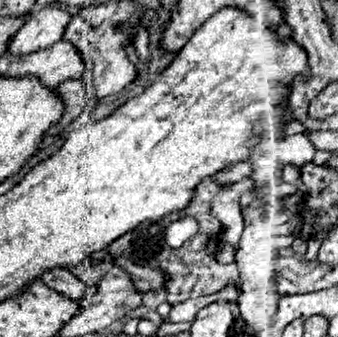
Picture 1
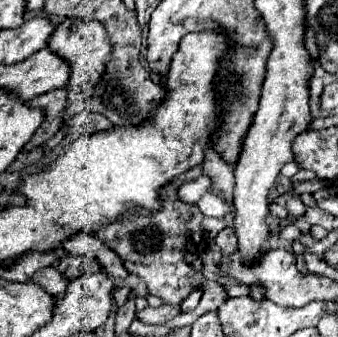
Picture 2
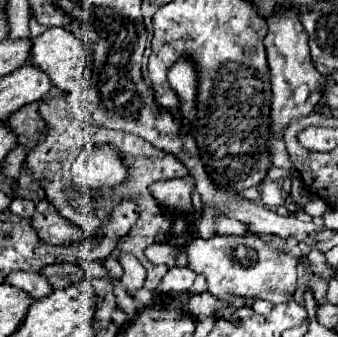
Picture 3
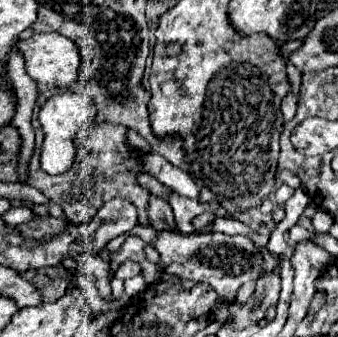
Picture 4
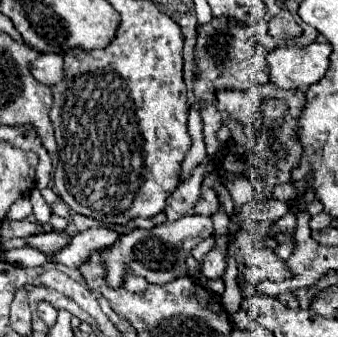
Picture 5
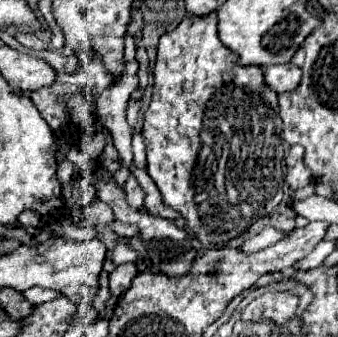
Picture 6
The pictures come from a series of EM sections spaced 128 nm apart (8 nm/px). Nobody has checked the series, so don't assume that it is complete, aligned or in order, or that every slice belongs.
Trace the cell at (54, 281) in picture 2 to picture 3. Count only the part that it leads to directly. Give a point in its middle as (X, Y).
(34, 283)

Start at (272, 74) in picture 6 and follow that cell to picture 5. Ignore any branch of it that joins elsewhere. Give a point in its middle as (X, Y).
(48, 71)

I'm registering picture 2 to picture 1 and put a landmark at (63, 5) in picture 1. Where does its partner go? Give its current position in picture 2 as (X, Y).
(63, 0)

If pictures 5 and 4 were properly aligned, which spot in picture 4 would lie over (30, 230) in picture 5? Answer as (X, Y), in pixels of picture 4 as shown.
(307, 230)

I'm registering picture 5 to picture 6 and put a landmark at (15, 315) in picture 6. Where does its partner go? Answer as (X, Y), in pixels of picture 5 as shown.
(322, 315)

